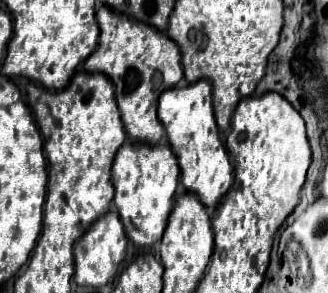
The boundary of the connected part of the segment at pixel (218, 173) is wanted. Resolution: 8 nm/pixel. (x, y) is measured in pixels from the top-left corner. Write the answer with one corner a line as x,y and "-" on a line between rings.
207,78
191,84
177,84
159,96
159,120
165,124
167,140
177,154
183,186
209,208
217,206
223,194
233,184
233,162
221,140
221,132
213,112
213,88

